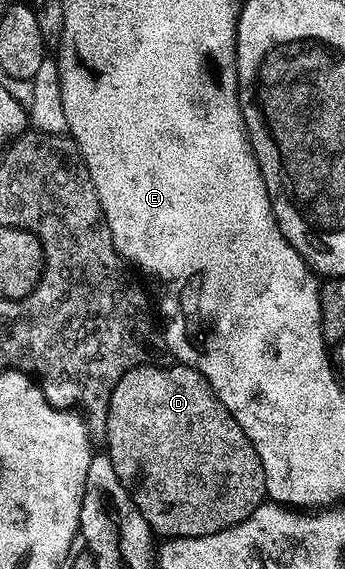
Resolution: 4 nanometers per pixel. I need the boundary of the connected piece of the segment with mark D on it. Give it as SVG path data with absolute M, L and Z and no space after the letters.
M148 365L134 367L117 381L117 385L111 391L109 397L109 409L107 410L107 438L105 440L105 454L113 461L113 469L121 481L121 485L129 493L133 505L145 517L145 521L151 526L152 532L163 539L188 539L189 537L209 537L213 533L221 533L225 529L235 527L241 521L249 518L254 511L267 499L267 486L265 485L265 469L261 465L261 457L257 457L257 449L245 437L245 429L237 425L233 413L221 405L217 393L205 381L201 373L197 373L191 367L182 365Z

